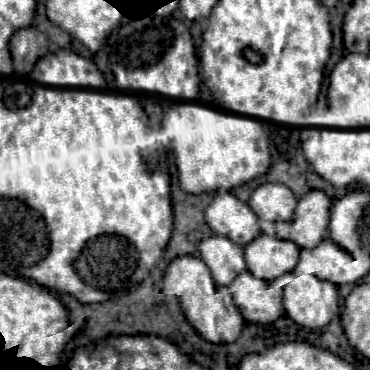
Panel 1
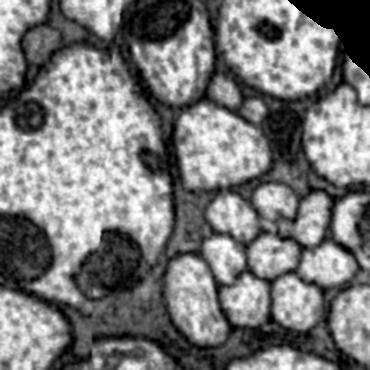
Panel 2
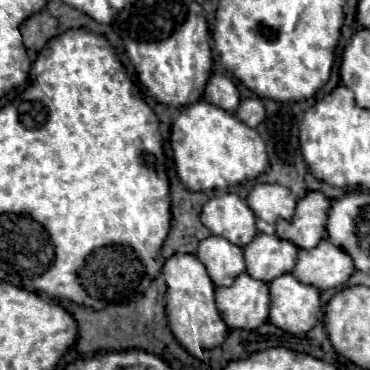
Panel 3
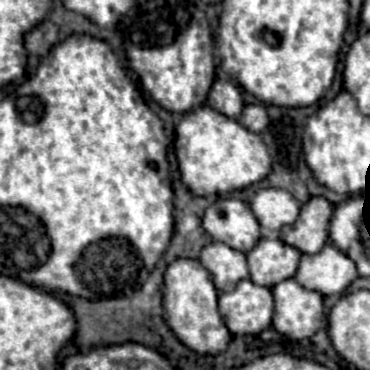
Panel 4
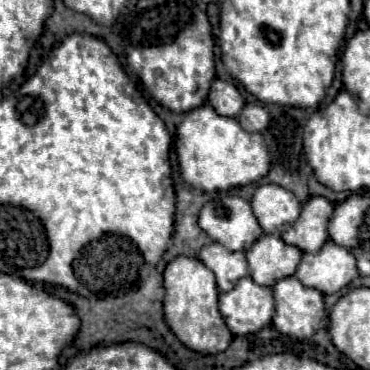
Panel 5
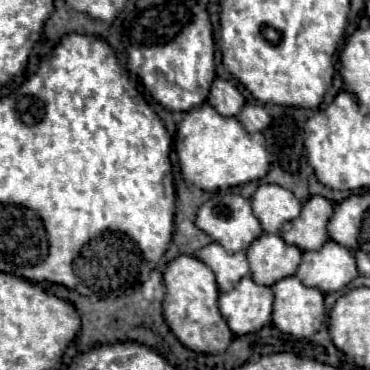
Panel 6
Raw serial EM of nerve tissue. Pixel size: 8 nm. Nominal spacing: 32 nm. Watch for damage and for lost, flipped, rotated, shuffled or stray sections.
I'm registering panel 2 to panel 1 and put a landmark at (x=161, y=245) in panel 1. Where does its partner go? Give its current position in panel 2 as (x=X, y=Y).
(x=162, y=244)

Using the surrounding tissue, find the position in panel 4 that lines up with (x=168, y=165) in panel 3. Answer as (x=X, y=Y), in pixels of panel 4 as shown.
(x=171, y=171)

